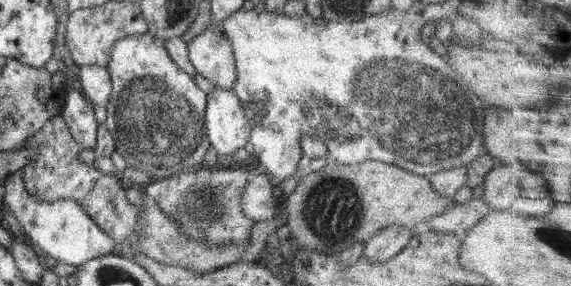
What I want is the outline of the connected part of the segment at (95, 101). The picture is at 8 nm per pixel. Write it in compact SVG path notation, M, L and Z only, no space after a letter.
M96 65L80 68L80 84L86 99L92 106L106 108L112 94L112 81L106 68Z

